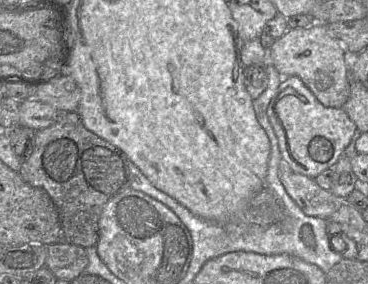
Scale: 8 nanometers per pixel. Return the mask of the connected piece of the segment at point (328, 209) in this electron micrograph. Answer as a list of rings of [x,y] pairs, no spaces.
[[[283,159],[279,163],[279,179],[288,195],[308,216],[328,219],[346,202],[321,188],[314,179],[295,173]]]

